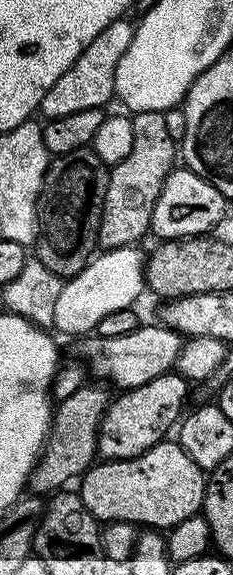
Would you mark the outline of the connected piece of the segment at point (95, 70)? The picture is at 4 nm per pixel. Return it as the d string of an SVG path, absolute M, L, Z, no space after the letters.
M122 16L107 24L107 28L103 28L103 32L99 32L99 36L95 36L95 40L87 44L87 48L83 48L79 60L75 60L75 64L71 64L71 68L67 68L67 72L63 72L63 76L59 76L59 80L55 80L51 88L47 88L47 96L43 96L39 111L42 119L71 116L71 112L84 112L87 108L105 108L109 101L114 101L117 93L115 68L119 68L123 52L127 52L131 45L135 29L134 23L129 23L127 19L128 17Z

